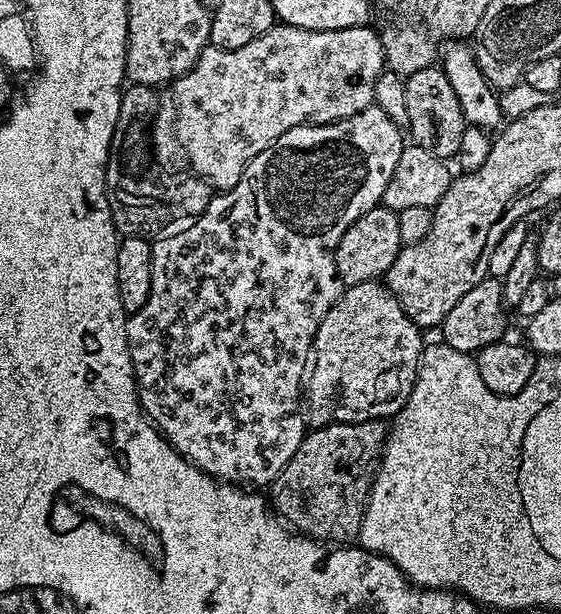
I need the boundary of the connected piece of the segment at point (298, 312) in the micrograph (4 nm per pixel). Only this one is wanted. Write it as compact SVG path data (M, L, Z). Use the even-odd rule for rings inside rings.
M375 105L362 109L362 113L354 113L354 117L340 119L337 123L303 123L301 127L295 127L286 133L282 133L282 137L278 137L278 141L274 141L266 149L262 149L262 153L258 153L258 157L254 157L254 161L250 161L250 165L246 165L238 185L234 185L228 191L213 194L212 200L208 202L206 209L202 213L202 217L198 217L198 221L194 221L194 225L190 225L190 229L186 229L186 233L178 233L175 237L157 239L152 243L150 297L146 297L146 305L142 305L142 309L133 311L128 315L128 348L130 349L130 357L132 358L134 373L136 374L136 391L140 394L140 408L143 409L149 421L155 425L156 430L167 439L168 444L178 454L183 455L189 463L195 463L200 470L212 476L213 479L237 485L247 485L252 489L267 488L278 478L280 471L290 461L290 457L294 457L298 445L302 445L306 434L306 415L302 410L302 387L300 391L300 382L303 379L305 382L306 379L306 368L310 363L312 343L316 340L318 325L322 325L326 313L330 313L330 309L340 300L342 294L342 284L336 272L338 241L342 241L342 233L346 233L346 229L350 229L350 225L354 225L354 221L361 213L369 211L371 207L377 206L383 200L386 181L390 181L390 173L394 173L394 165L398 165L398 157L404 152L406 146L406 139L404 140L403 138L405 139L405 136L402 134L401 127L394 125L394 121L390 121L390 117L386 117L386 113L382 113L382 109Z

